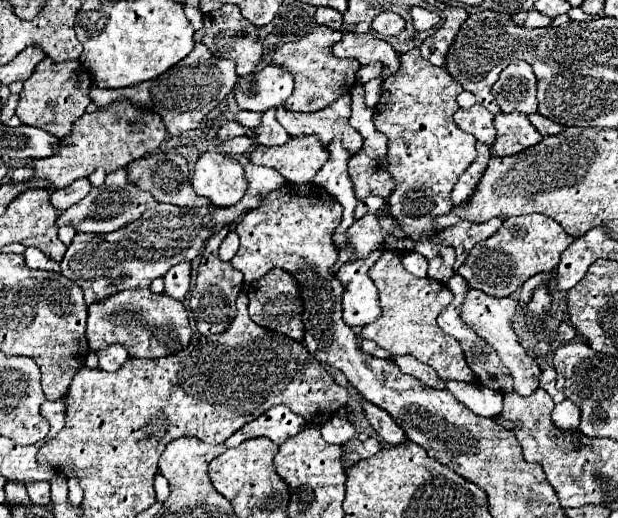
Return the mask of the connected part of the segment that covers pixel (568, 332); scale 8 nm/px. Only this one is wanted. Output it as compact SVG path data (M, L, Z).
M563 321L563 323L559 325L559 329L557 329L557 339L567 343L567 341L573 341L575 337L577 337L577 331L575 331L575 327L571 327L569 323L565 323L565 321Z

